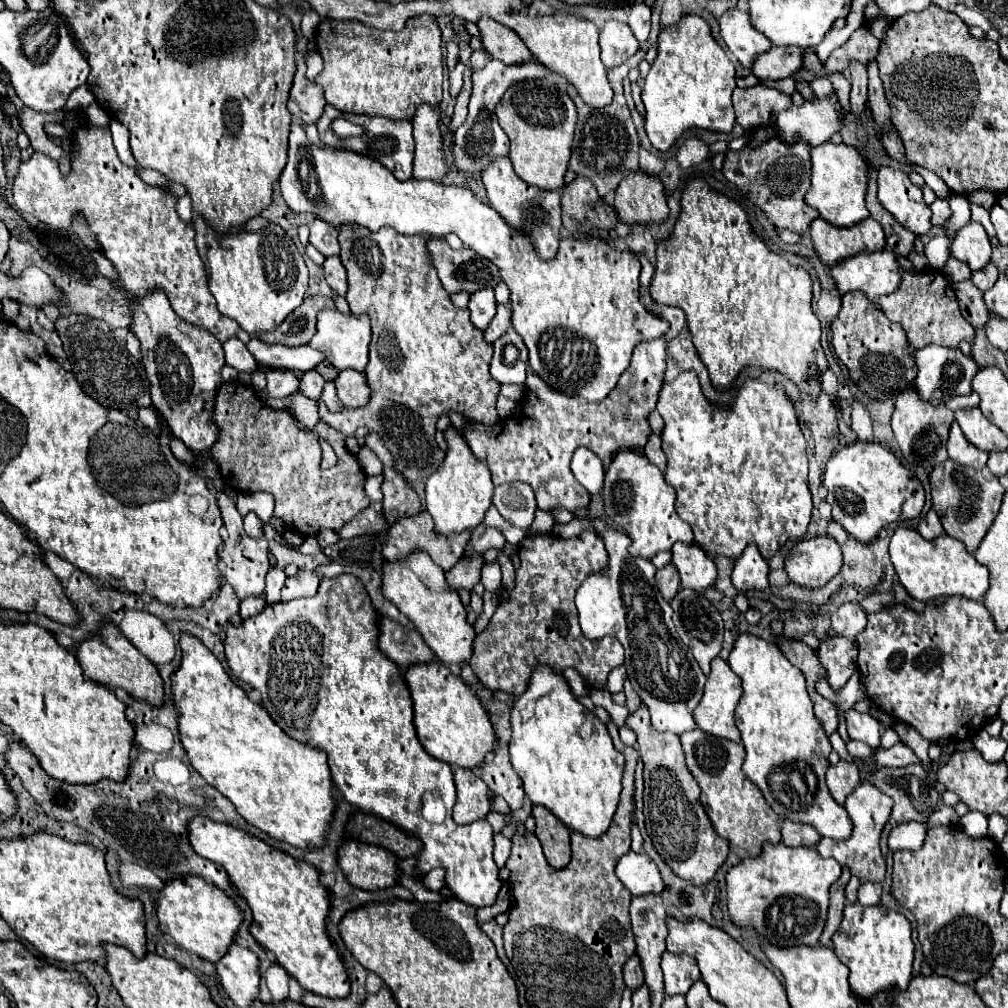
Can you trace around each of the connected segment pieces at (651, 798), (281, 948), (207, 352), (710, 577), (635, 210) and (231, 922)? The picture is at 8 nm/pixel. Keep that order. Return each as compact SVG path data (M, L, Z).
M641 706L637 712L629 714L627 726L637 734L639 754L645 762L645 826L653 840L655 850L665 860L665 864L685 882L703 886L721 868L729 854L727 840L713 832L713 826L699 802L699 786L691 772L685 768L685 756L677 734L657 732L651 726L649 710Z
M193 816L187 830L193 850L227 870L231 884L253 912L251 936L275 954L279 966L309 992L345 998L349 994L349 976L325 932L329 898L313 866L295 860L245 830L237 830L225 822L211 822L207 816Z
M153 292L139 298L131 312L131 332L135 332L141 340L141 362L147 370L147 380L151 382L153 406L165 416L173 436L179 438L189 450L197 454L209 450L217 438L217 428L213 428L211 422L211 408L221 388L219 372L225 364L219 340L203 328L193 328L185 320L177 318L163 292Z
M673 544L671 548L673 560L671 564L679 572L681 588L691 588L691 590L705 590L709 588L715 578L717 578L717 568L713 558L697 548L695 544Z
M641 170L627 176L615 194L615 210L625 224L661 224L669 216L663 184Z
M185 876L185 878L171 878L159 890L157 898L157 920L159 930L169 934L181 948L191 954L197 954L203 960L217 962L225 956L233 936L243 920L239 908L225 896L217 886L201 880L201 876Z

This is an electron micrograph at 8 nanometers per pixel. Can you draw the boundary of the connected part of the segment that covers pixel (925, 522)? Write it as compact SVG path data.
M929 510L927 516L919 520L917 532L919 532L921 536L925 536L925 540L935 540L935 538L939 538L939 536L943 534L943 526L941 526L941 522L939 522L937 512Z

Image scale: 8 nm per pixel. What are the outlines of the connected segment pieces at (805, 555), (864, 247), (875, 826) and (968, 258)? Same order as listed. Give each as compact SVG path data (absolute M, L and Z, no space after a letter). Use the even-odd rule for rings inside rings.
M817 536L797 542L787 558L785 570L789 580L801 588L823 588L833 576L841 572L841 548L831 536Z
M817 218L809 226L809 236L821 262L829 268L847 256L859 252L879 252L885 248L883 228L873 218L849 228L839 228Z
M849 796L849 800L845 802L845 810L853 824L853 834L849 836L849 840L841 840L841 842L819 842L817 852L823 858L833 856L841 866L849 868L851 876L857 876L861 884L883 882L885 858L879 850L879 834L891 816L891 806L893 800L889 800L889 796Z
M969 222L961 228L951 244L951 256L965 262L971 272L985 268L991 260L991 242L981 224Z

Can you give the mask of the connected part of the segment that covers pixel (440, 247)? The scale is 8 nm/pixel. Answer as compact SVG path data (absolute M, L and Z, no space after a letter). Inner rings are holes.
M431 236L427 240L427 252L443 288L449 294L461 290L477 292L485 286L495 288L501 280L497 266L489 260L485 262L485 258L477 256L471 248L451 250L443 238Z

